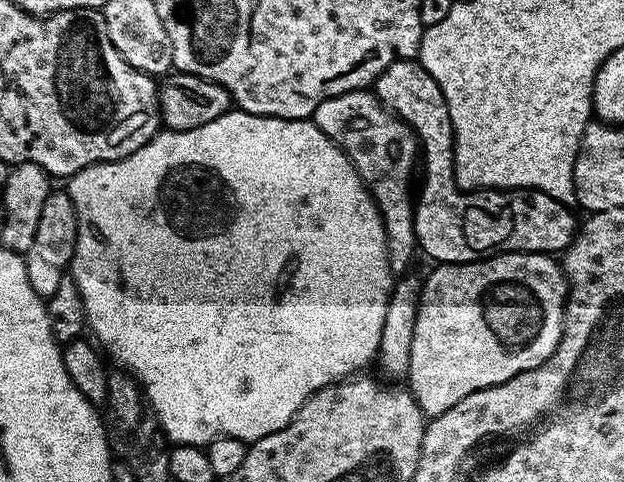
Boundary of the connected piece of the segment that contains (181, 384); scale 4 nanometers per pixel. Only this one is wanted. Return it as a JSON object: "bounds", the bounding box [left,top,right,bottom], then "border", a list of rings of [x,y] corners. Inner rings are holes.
{"bounds":[68,109,396,447],"border":[[[231,109],[225,111],[220,117],[216,117],[216,121],[208,121],[208,125],[200,125],[196,129],[188,129],[187,131],[159,130],[157,135],[152,136],[145,145],[136,149],[128,157],[118,159],[114,163],[97,163],[91,167],[85,167],[84,170],[69,176],[68,183],[70,183],[68,194],[74,203],[74,211],[78,214],[72,278],[74,284],[78,286],[80,297],[84,301],[89,334],[97,340],[101,350],[111,360],[114,358],[118,362],[115,364],[119,368],[129,371],[142,384],[146,399],[158,418],[158,426],[162,428],[171,444],[187,443],[193,447],[202,447],[213,442],[218,436],[242,439],[247,445],[255,443],[260,437],[268,437],[268,433],[276,433],[287,427],[294,420],[295,413],[304,405],[304,401],[308,401],[308,397],[312,397],[312,393],[316,393],[333,383],[339,383],[341,379],[349,379],[359,374],[363,369],[369,368],[366,367],[369,363],[371,366],[375,362],[380,345],[380,333],[384,329],[384,313],[388,313],[390,292],[394,290],[396,282],[395,276],[390,270],[390,254],[386,248],[386,230],[382,224],[382,214],[379,213],[377,205],[374,204],[374,198],[370,195],[370,190],[359,177],[358,170],[352,165],[349,157],[310,119],[281,119],[267,115],[253,115],[241,109]]]}

